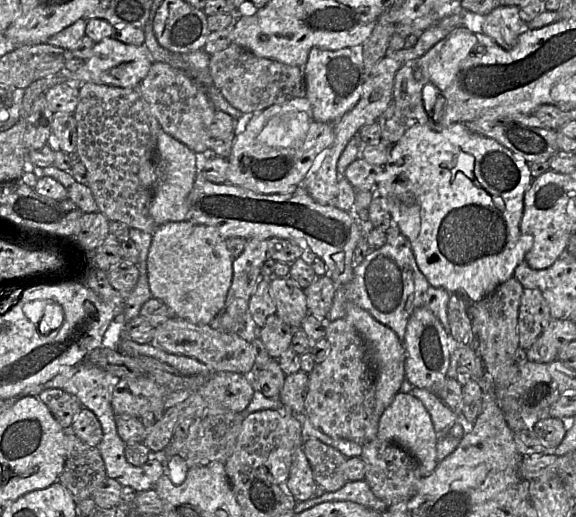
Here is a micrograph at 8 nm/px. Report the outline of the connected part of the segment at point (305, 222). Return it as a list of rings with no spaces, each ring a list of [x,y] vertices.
[[[203,171],[202,173],[197,172],[194,186],[188,196],[186,221],[214,228],[225,240],[232,237],[242,237],[246,240],[253,238],[268,240],[275,237],[305,240],[310,250],[324,261],[327,267],[327,276],[332,279],[336,288],[352,280],[354,250],[359,241],[361,229],[350,213],[332,204],[319,204],[309,195],[305,187],[300,185],[294,191],[266,195],[229,183],[215,184],[204,181],[202,174]]]

